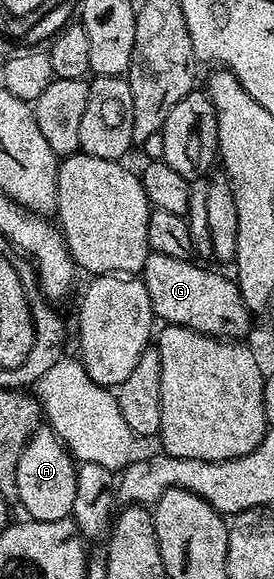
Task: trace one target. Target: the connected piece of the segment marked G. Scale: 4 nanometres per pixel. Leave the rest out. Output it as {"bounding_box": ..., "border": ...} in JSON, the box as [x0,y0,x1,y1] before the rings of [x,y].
{"bounding_box":[141,251,253,341],"border":[[[148,251],[141,279],[145,290],[149,290],[151,308],[164,325],[176,324],[206,336],[238,341],[250,330],[253,320],[253,314],[241,298],[239,287],[230,275],[210,272],[195,263],[194,259],[169,258],[169,254]]]}

